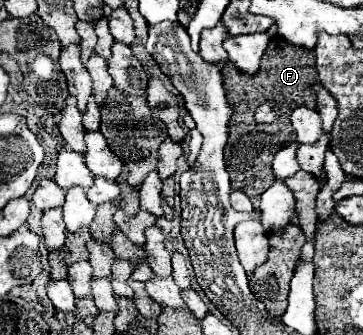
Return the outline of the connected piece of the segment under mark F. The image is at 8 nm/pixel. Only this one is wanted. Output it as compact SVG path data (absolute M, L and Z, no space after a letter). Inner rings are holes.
M278 35L270 41L268 49L264 51L260 73L256 77L248 77L232 67L224 69L226 93L234 109L230 121L230 137L224 151L232 189L240 189L248 193L248 197L258 197L272 185L274 179L272 159L276 151L286 143L294 141L294 127L290 123L290 113L296 107L316 109L316 91L312 89L314 83L318 83L316 53L312 49L294 47L292 43L284 41ZM264 101L274 101L280 109L280 117L276 117L276 121L272 123L260 125L254 121L254 109L260 107Z

